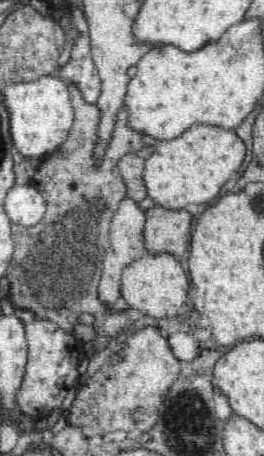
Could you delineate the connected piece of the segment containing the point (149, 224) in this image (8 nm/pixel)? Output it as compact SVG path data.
M158 205L145 212L144 239L147 253L170 253L180 257L188 250L192 214L185 209L164 209Z

